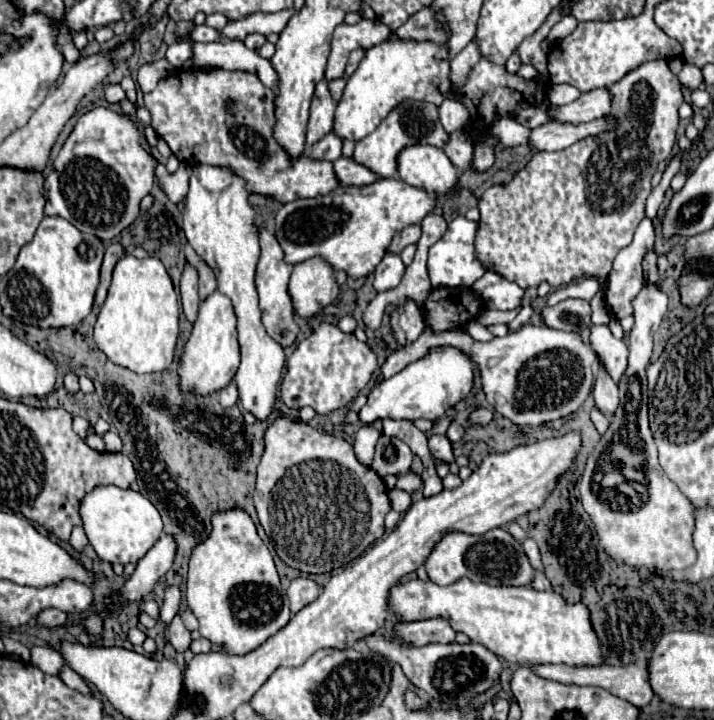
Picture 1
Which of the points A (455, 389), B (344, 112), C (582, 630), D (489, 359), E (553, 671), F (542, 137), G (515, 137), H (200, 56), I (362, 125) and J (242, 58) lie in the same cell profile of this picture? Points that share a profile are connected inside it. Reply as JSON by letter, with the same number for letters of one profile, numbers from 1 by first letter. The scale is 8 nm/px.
{"A":1,"B":2,"C":3,"D":4,"E":5,"F":6,"G":7,"H":8,"I":2,"J":8}

